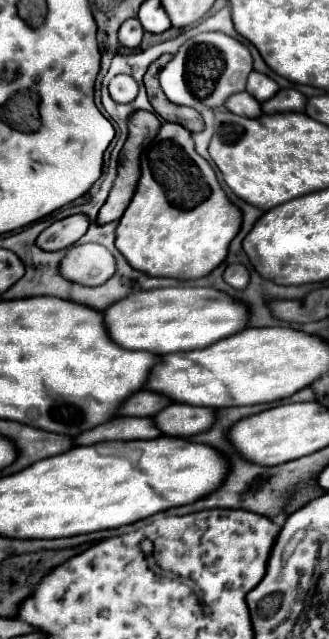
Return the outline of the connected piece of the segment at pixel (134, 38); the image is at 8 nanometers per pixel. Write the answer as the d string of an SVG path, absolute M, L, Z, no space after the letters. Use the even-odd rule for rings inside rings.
M128 19L122 27L120 27L120 33L118 33L118 39L120 43L126 47L126 49L136 49L142 41L142 25L138 19Z

